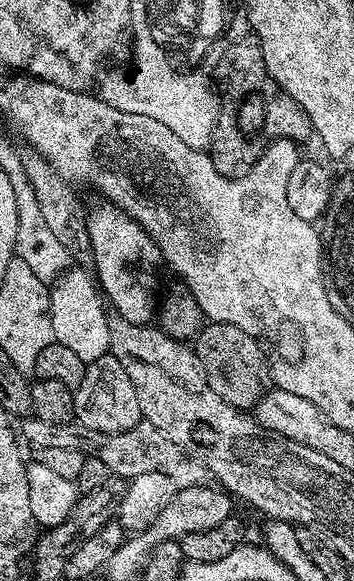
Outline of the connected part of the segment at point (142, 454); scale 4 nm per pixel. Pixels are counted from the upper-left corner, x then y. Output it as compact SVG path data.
M26 417L21 420L21 423L21 438L27 444L30 442L31 448L76 449L81 455L104 461L104 465L108 465L111 476L118 478L119 475L122 481L140 477L140 473L164 473L164 477L174 482L175 488L181 489L201 487L208 479L207 469L204 465L200 465L200 461L196 461L184 449L180 449L180 445L176 445L172 437L160 433L156 425L145 421L124 433L96 433L96 429L81 427L77 421L52 424L50 421Z

